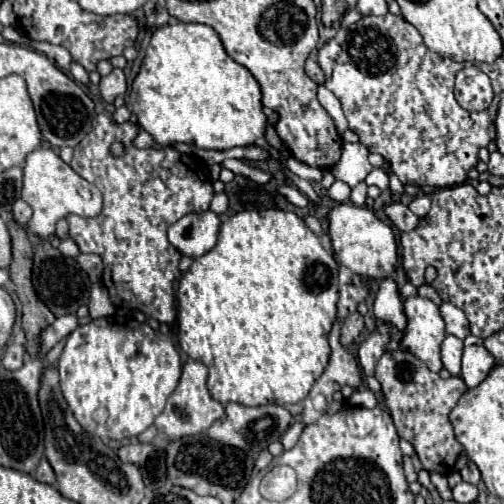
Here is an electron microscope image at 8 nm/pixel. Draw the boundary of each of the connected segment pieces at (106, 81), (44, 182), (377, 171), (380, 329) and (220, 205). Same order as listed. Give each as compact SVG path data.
M115 67L107 77L101 77L99 89L101 89L101 95L103 95L103 99L105 99L107 103L113 103L115 97L125 95L125 91L127 91L127 81L125 81L123 71Z
M45 147L35 149L25 159L21 199L29 203L33 209L29 229L43 239L55 233L55 223L61 217L67 217L71 213L77 213L81 217L93 217L93 215L99 215L99 209L103 205L101 191L89 181L85 181L81 175L77 175L53 149L45 149Z
M374 167L365 177L365 183L368 186L375 185L383 191L389 187L389 177L382 169Z
M383 323L383 325L377 325L375 331L361 343L361 347L357 351L357 357L359 357L359 365L361 365L365 375L373 375L375 363L385 353L385 347L391 339L393 339L391 325Z
M217 193L215 197L213 197L213 201L211 201L211 211L215 211L217 215L221 215L221 213L225 213L227 211L227 205L229 205L229 199L227 199L227 195L225 193Z

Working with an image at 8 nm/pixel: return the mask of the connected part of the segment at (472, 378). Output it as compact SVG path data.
M483 345L465 347L461 377L467 383L467 387L479 385L489 375L489 371L495 367L495 363L497 363L495 357L491 357L491 353Z

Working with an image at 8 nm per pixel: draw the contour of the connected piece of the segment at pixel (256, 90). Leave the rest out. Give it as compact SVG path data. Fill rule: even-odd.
M175 23L157 29L147 47L141 71L135 77L129 93L131 111L137 115L139 125L155 137L161 145L189 143L199 149L231 149L241 145L253 145L265 135L267 115L261 105L261 87L257 79L237 61L233 61L217 35L209 25L201 23Z

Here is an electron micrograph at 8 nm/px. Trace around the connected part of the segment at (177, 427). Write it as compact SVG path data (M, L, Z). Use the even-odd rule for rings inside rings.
M189 359L183 365L183 373L177 389L167 397L167 405L161 411L161 415L157 415L155 427L175 441L185 435L197 435L207 431L219 417L223 417L223 405L215 401L207 391L207 367L201 361Z

